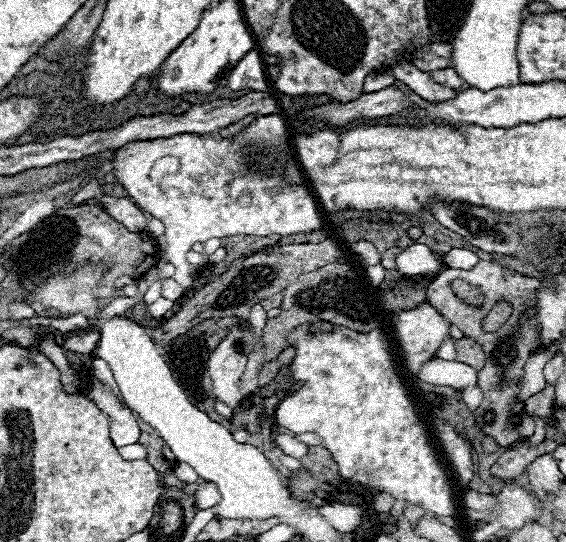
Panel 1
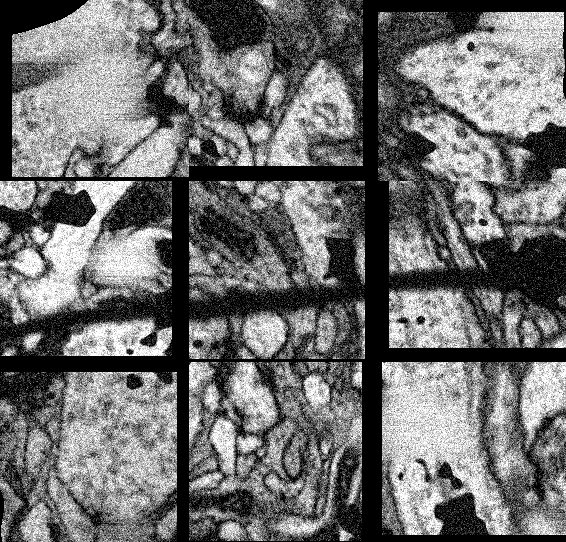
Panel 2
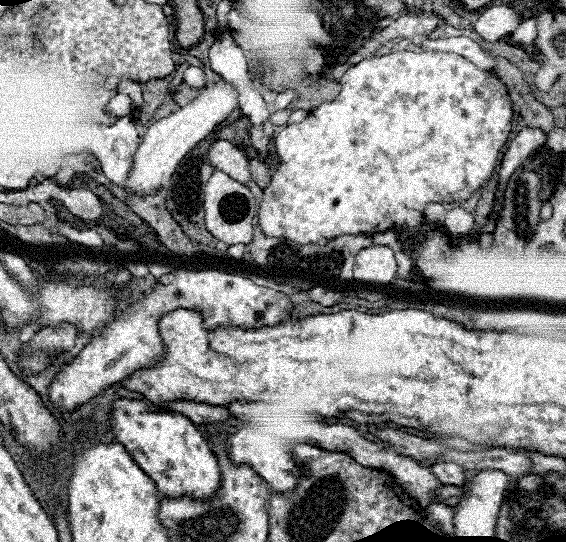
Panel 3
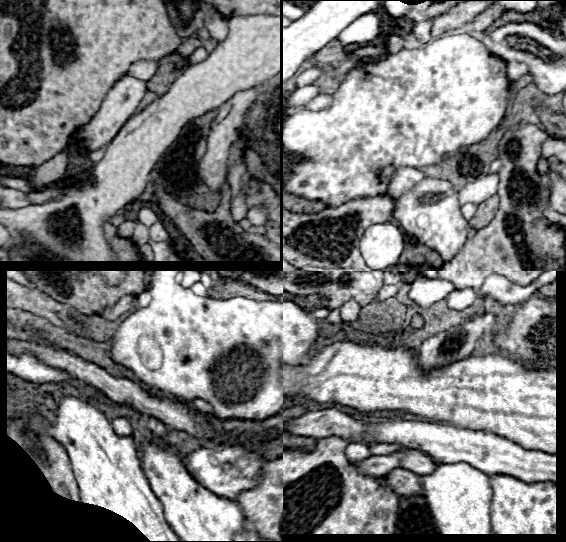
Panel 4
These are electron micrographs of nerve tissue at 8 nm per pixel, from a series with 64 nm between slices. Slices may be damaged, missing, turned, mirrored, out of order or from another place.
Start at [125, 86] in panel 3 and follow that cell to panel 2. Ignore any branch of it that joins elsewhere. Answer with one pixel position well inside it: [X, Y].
[88, 167]

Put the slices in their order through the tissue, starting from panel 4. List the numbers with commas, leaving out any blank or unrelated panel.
4, 1, 2, 3

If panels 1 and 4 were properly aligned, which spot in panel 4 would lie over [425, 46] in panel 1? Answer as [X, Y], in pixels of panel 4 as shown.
[403, 491]

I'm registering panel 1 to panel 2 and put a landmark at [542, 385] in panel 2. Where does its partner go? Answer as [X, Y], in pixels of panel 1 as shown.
[491, 67]

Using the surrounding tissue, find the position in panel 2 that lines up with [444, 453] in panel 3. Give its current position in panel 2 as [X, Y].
[510, 340]

